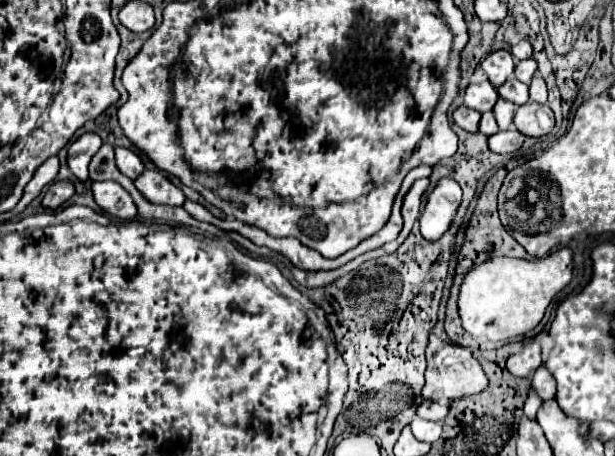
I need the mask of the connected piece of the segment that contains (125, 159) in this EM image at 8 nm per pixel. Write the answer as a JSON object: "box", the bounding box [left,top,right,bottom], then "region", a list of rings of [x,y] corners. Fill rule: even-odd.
{"box":[116,147,144,179],"region":[[[116,147],[116,165],[130,179],[136,179],[144,171],[144,161],[140,159],[140,155],[126,147]]]}

